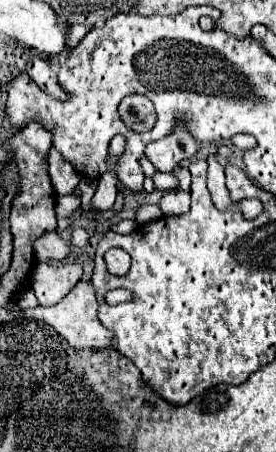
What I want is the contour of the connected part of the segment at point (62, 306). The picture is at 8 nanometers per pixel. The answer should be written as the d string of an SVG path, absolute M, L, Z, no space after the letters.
M80 281L65 297L63 303L57 303L53 307L33 307L33 309L25 309L25 317L33 317L39 321L45 321L47 325L51 325L55 331L59 327L63 327L63 339L67 339L69 345L73 345L75 349L83 349L83 347L111 347L113 345L113 333L109 333L101 321L97 319L97 309L99 309L99 301L95 297L95 287L91 283Z

